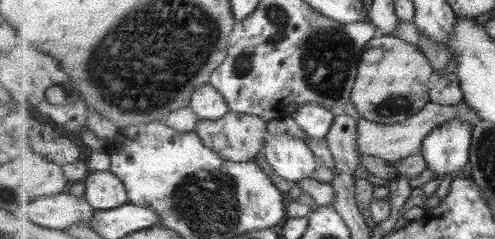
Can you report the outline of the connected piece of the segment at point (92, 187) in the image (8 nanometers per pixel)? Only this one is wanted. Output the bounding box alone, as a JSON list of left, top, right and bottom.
[84,171,129,210]

